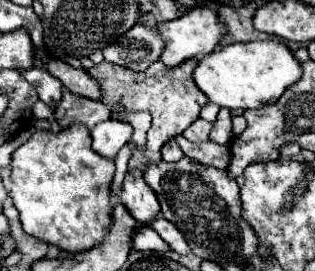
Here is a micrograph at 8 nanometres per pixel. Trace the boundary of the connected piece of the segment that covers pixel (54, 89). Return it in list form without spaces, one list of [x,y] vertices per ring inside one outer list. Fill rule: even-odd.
[[[31,67],[31,69],[21,69],[21,75],[31,83],[35,85],[37,89],[37,95],[43,103],[47,103],[49,107],[55,107],[55,103],[61,99],[61,81],[53,75],[49,75],[49,71],[45,71],[45,67]]]

